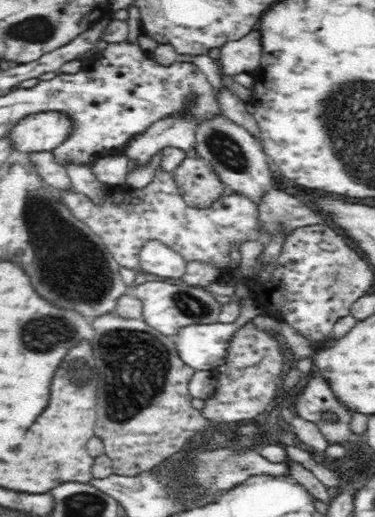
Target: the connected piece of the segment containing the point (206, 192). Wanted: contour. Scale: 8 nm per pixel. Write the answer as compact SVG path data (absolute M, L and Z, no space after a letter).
M187 156L174 170L170 170L170 174L190 207L206 208L226 193L220 177L202 158Z

